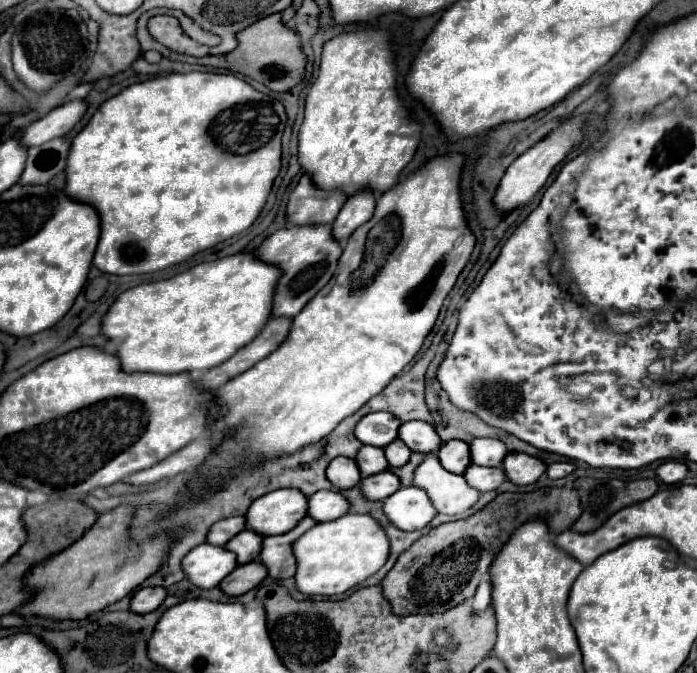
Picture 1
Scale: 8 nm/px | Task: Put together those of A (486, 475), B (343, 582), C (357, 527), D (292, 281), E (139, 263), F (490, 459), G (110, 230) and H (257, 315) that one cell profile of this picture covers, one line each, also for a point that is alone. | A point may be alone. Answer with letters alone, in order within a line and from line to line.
A
B C
D
E G
F
H

